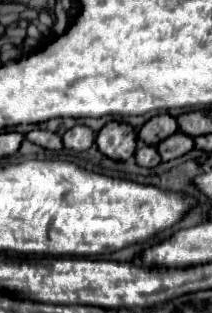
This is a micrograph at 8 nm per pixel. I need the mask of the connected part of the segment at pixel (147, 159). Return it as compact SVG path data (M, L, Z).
M142 147L136 151L136 163L142 167L156 167L160 163L160 155L156 147Z

